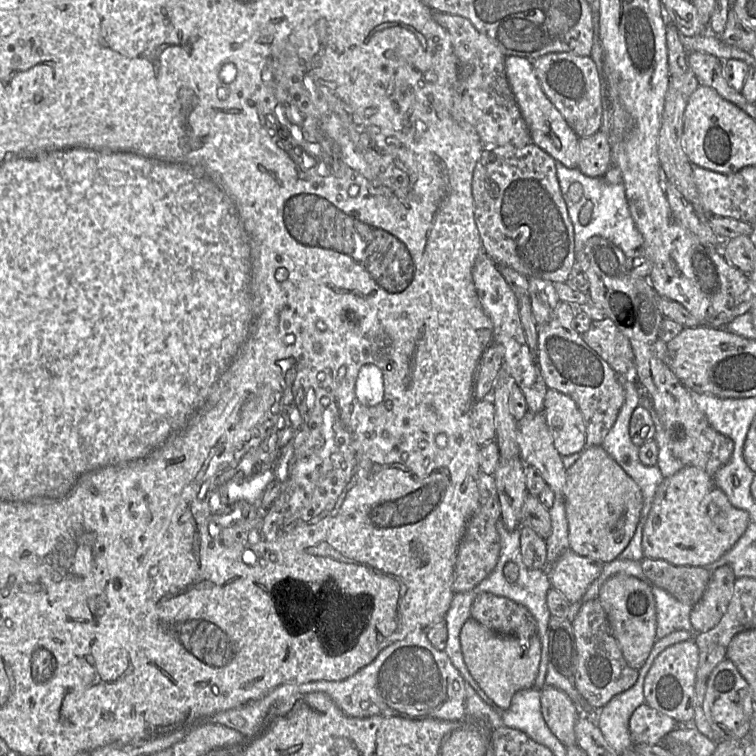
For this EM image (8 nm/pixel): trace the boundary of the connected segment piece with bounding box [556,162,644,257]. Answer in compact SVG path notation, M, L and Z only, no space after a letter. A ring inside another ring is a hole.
M556 162L556 172L568 215L574 228L576 257L583 250L586 242L594 236L601 236L612 241L621 248L627 257L631 257L636 250L642 247L644 238L630 214L623 182L609 184L602 177L586 176L578 168L567 168L560 162ZM572 183L580 184L583 189L583 196L576 203L571 202L568 197L568 188ZM588 201L592 202L594 206L592 218L587 225L582 225L579 220L579 214Z

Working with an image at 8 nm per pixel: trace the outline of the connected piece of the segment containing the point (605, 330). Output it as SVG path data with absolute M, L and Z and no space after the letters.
M610 318L593 321L584 341L622 378L633 377L635 357L629 339Z

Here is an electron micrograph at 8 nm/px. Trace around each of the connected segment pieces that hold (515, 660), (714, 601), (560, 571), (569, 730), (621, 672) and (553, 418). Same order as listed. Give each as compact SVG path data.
M469 618L460 631L460 645L471 676L501 711L506 711L511 706L518 691L534 687L541 660L541 642L538 636L519 640L514 636L498 634Z
M729 566L719 567L711 573L703 597L690 613L695 633L707 632L721 621L732 599L736 579Z
M568 548L547 569L551 587L560 592L570 605L578 602L601 575L603 564Z
M544 687L541 690L541 713L551 732L566 748L577 745L575 726L580 711L564 691Z
M598 599L583 603L572 625L577 646L575 688L590 708L599 711L614 696L630 689L636 683L639 671L626 663Z
M548 389L543 413L553 444L562 457L582 452L586 448L586 423L571 397Z

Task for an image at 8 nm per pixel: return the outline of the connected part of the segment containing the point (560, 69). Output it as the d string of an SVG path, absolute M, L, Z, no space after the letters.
M571 52L549 53L531 62L543 92L577 136L581 139L600 131L605 108L601 65L590 56L579 56Z

